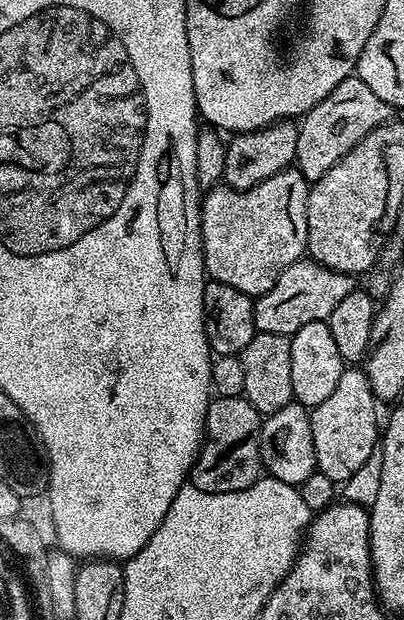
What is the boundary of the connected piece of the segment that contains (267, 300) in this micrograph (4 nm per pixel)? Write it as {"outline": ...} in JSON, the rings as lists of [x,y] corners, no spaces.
{"outline":[[[311,257],[299,259],[280,274],[278,281],[274,281],[266,293],[255,300],[254,325],[262,333],[278,333],[290,337],[298,333],[302,325],[325,322],[353,289],[353,276],[323,267]]]}

